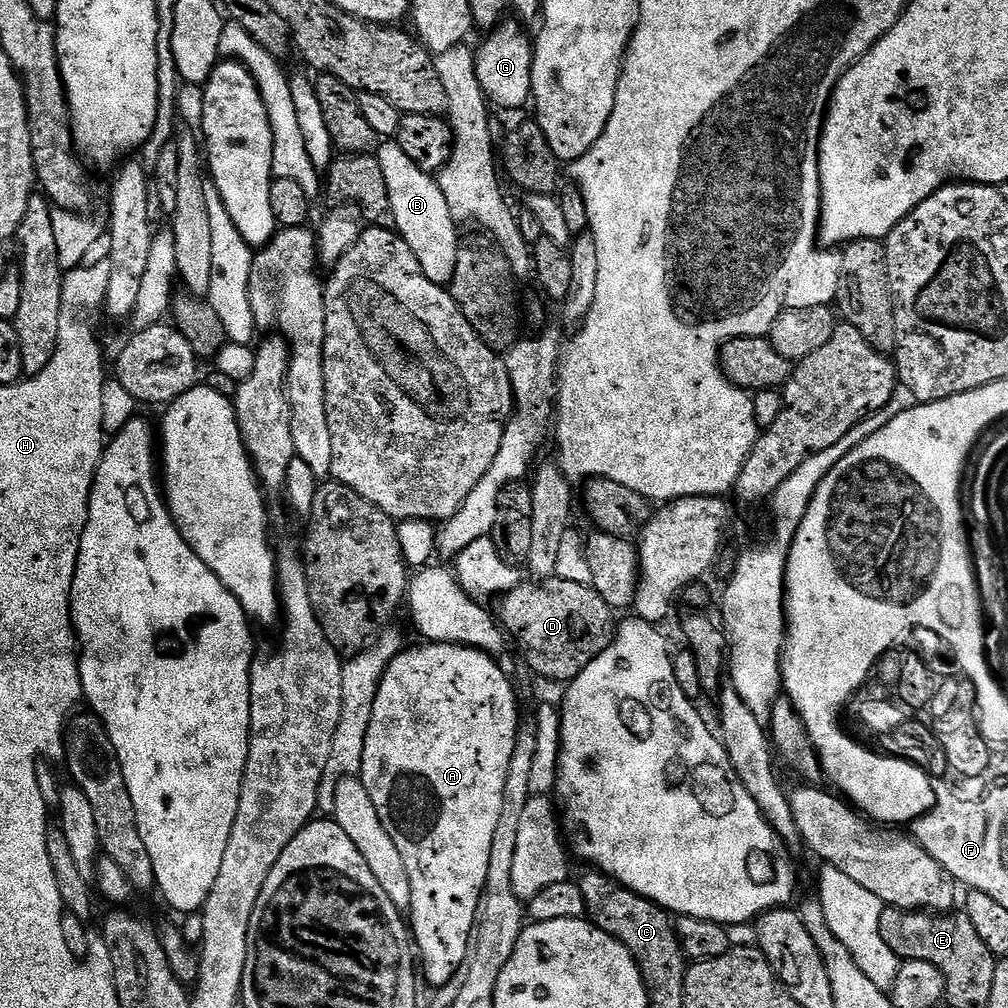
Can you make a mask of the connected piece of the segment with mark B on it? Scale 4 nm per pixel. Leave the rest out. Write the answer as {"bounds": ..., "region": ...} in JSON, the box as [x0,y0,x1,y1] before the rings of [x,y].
{"bounds":[375,142,462,285],"region":[[[394,142],[381,143],[375,158],[382,166],[382,178],[386,178],[395,231],[406,242],[406,246],[414,250],[414,258],[418,258],[418,266],[422,266],[422,274],[426,274],[430,282],[451,285],[454,262],[458,260],[462,240],[456,237],[458,225],[450,214],[450,206],[446,206],[446,198],[442,198],[437,177],[418,170],[418,166],[414,166],[414,162],[410,162],[410,157],[402,151],[402,146]]]}

